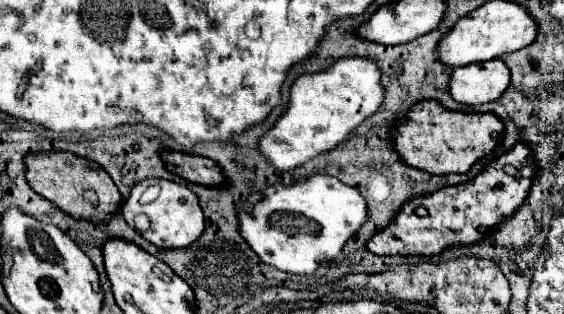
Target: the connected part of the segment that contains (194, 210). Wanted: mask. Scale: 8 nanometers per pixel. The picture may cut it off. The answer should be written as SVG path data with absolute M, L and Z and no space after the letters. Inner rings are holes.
M158 179L156 181L160 185L160 197L154 203L140 203L140 197L146 189L146 181L140 181L134 191L130 193L130 197L126 199L124 207L122 207L122 215L128 221L130 227L134 227L134 215L136 213L146 213L150 219L150 229L142 233L142 237L154 245L158 245L160 249L184 249L188 245L192 245L194 241L198 241L198 237L202 237L204 229L206 229L206 219L204 213L200 209L198 197L184 185L178 185L174 181L168 179Z

